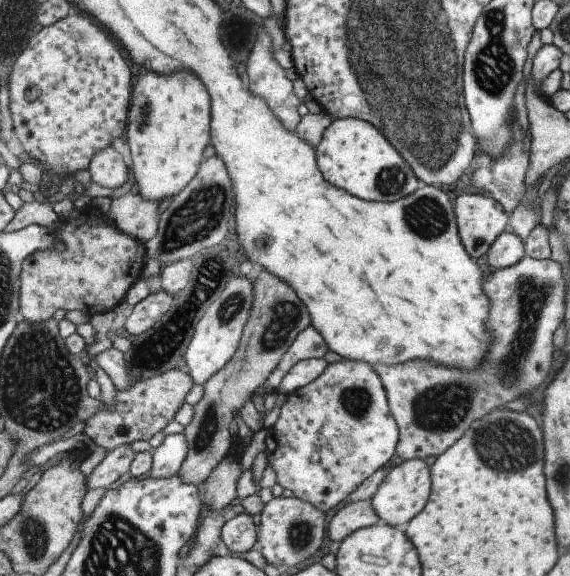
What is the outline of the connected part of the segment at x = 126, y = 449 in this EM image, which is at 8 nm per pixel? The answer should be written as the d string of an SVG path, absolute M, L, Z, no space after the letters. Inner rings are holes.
M121 445L110 449L103 460L97 464L93 472L87 477L88 488L108 487L121 474L125 474L134 459L135 453L129 445Z

